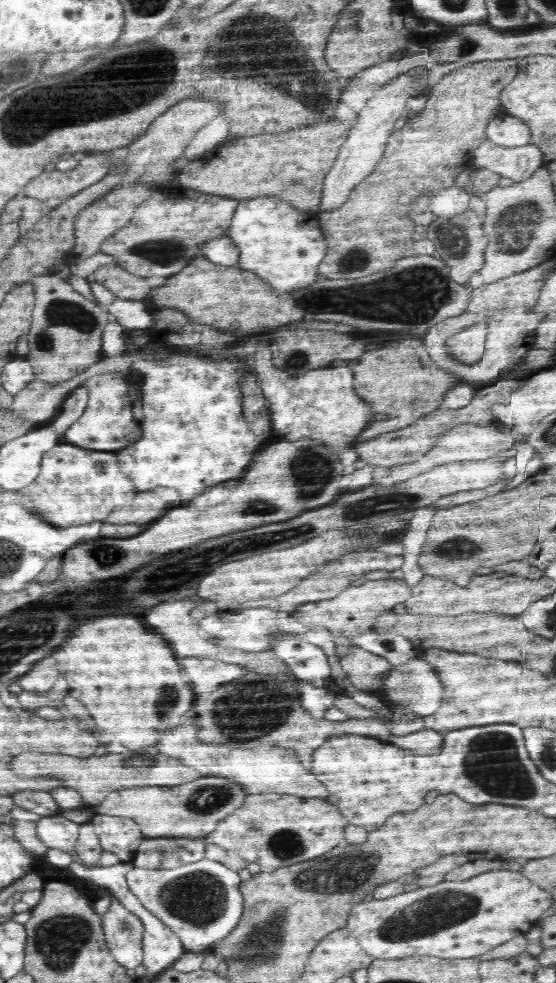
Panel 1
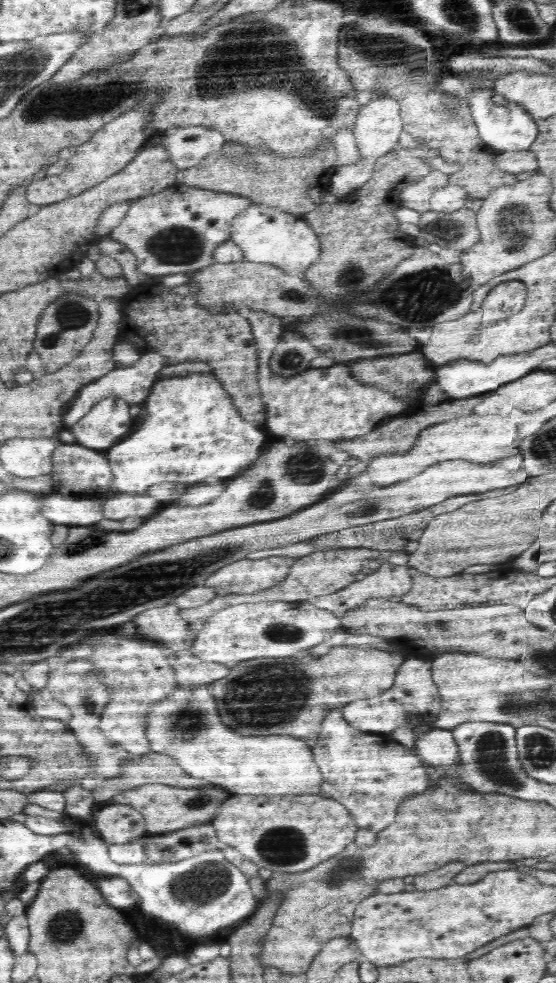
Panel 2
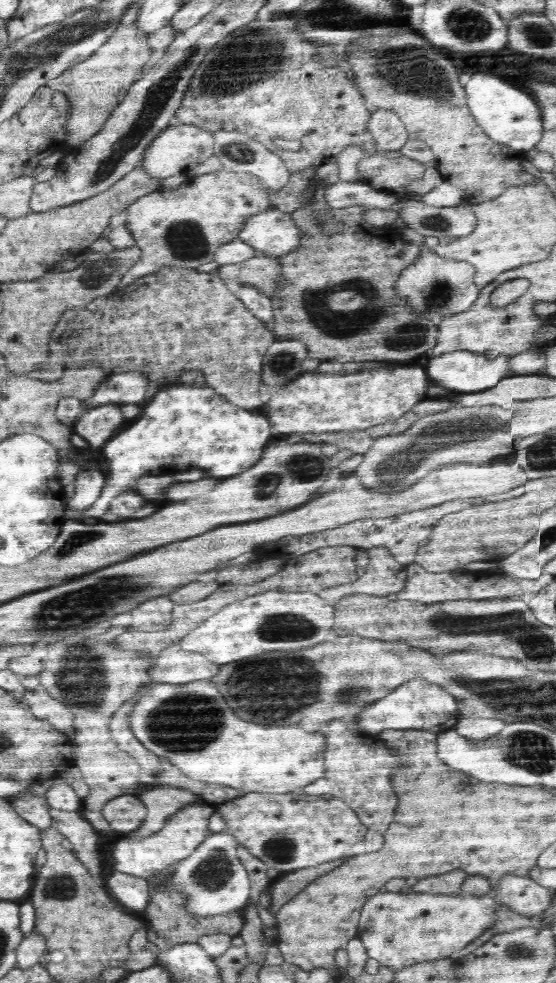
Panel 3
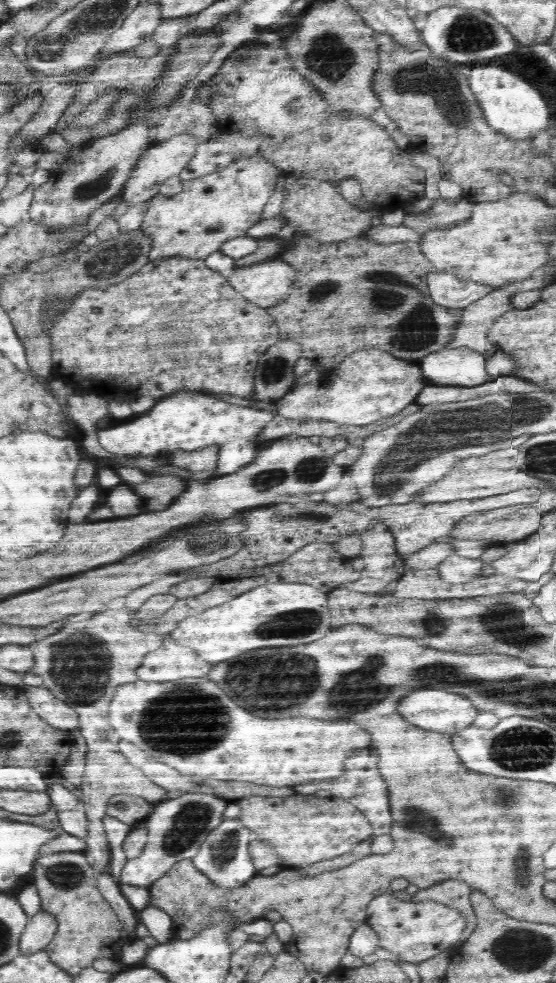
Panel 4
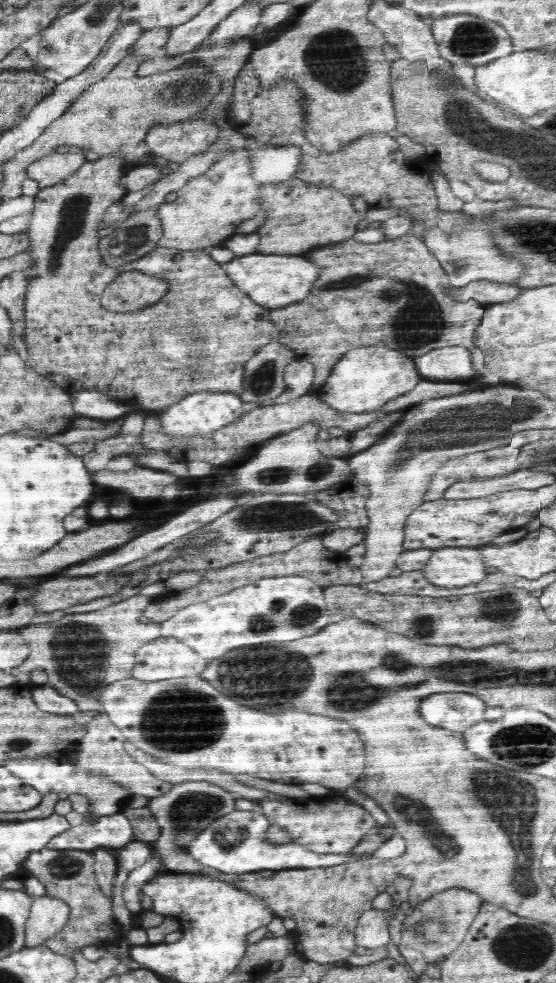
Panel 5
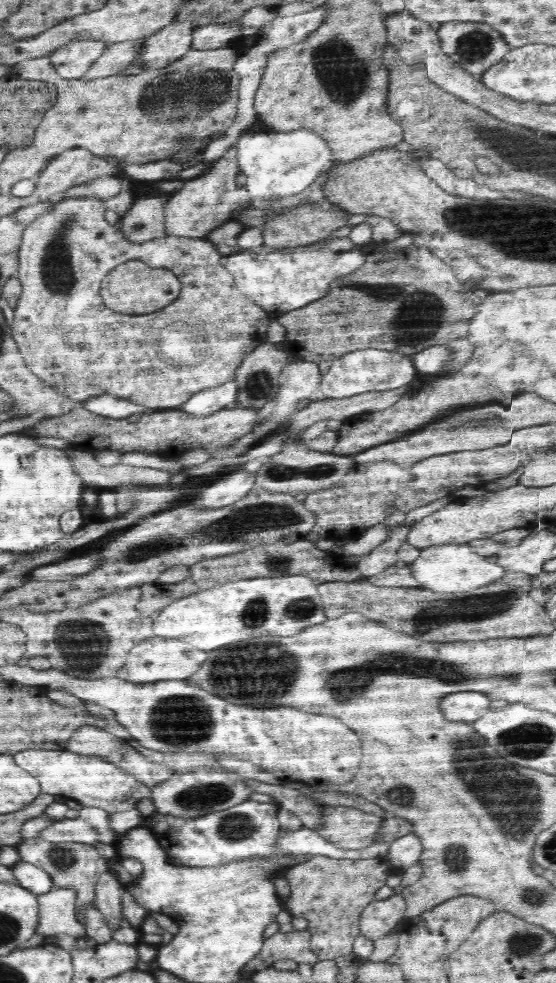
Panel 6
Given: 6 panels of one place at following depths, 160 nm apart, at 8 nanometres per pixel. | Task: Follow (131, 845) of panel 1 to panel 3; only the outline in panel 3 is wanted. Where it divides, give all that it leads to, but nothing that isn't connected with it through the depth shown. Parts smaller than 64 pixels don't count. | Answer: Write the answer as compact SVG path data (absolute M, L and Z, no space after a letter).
M121 795L110 800L100 811L105 820L110 823L110 828L120 832L120 836L126 836L128 832L134 832L140 828L146 816L146 806L132 795Z

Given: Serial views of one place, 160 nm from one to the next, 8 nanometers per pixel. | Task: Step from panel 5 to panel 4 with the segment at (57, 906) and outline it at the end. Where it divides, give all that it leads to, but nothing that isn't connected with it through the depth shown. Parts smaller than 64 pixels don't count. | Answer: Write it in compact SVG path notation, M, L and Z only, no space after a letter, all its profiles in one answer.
M40 912L30 916L24 932L20 937L19 947L21 954L34 954L45 948L57 931L57 922L52 915Z

